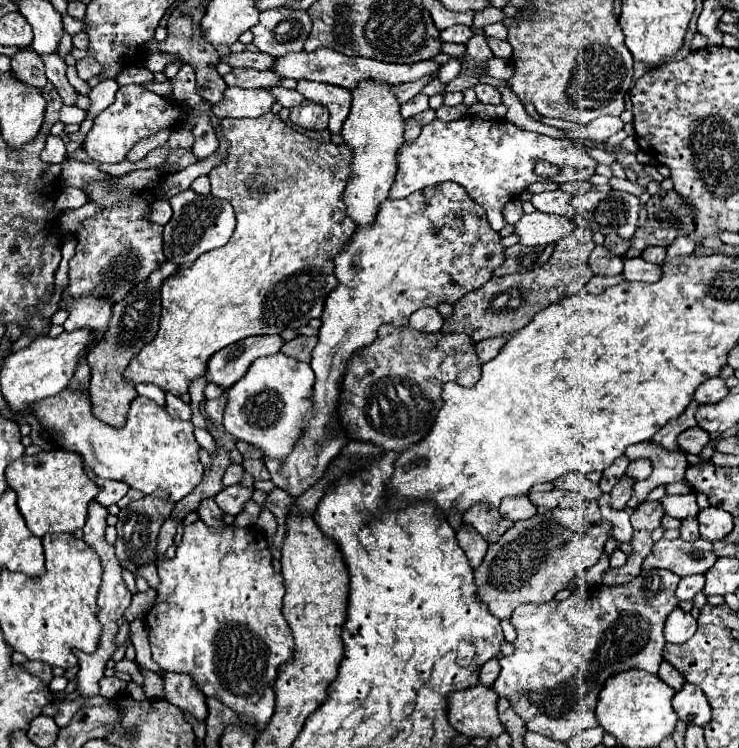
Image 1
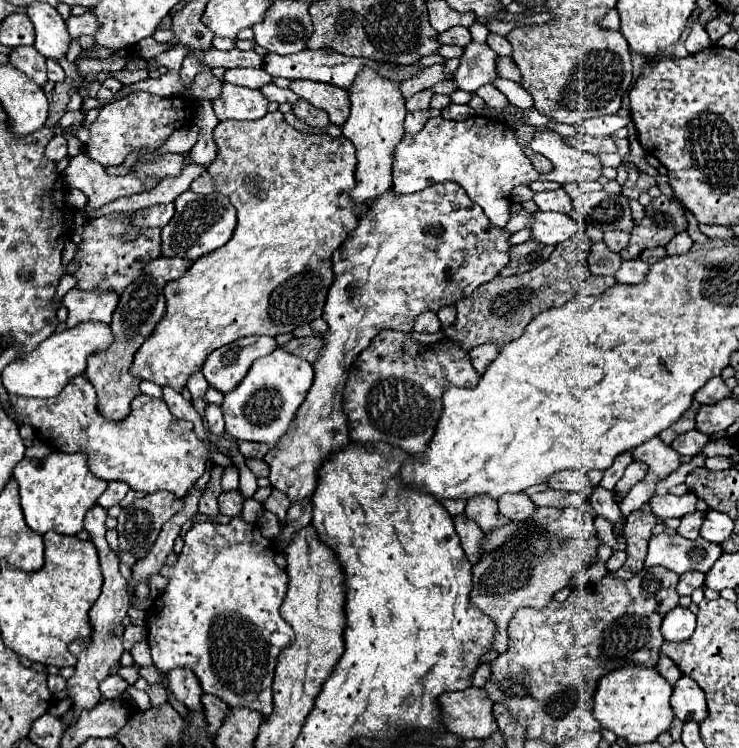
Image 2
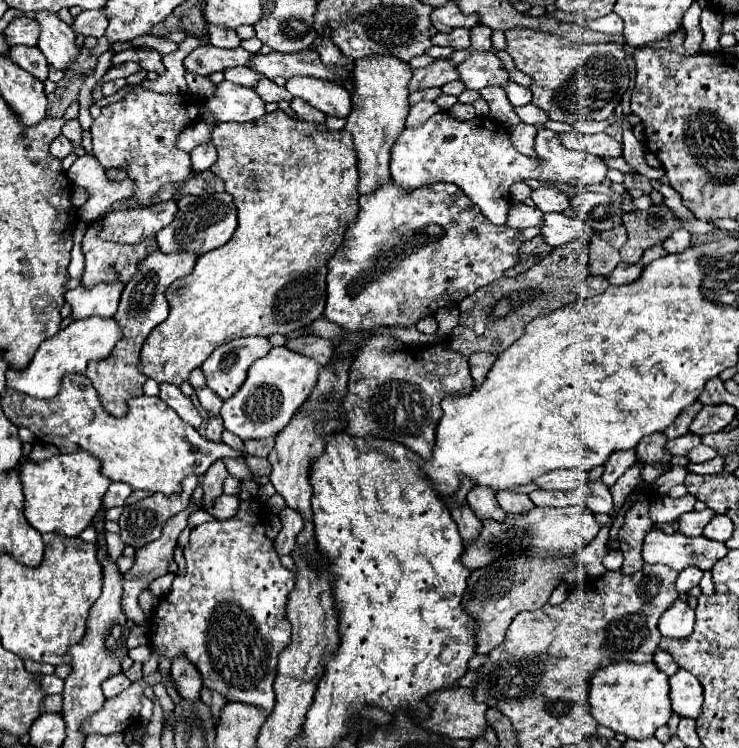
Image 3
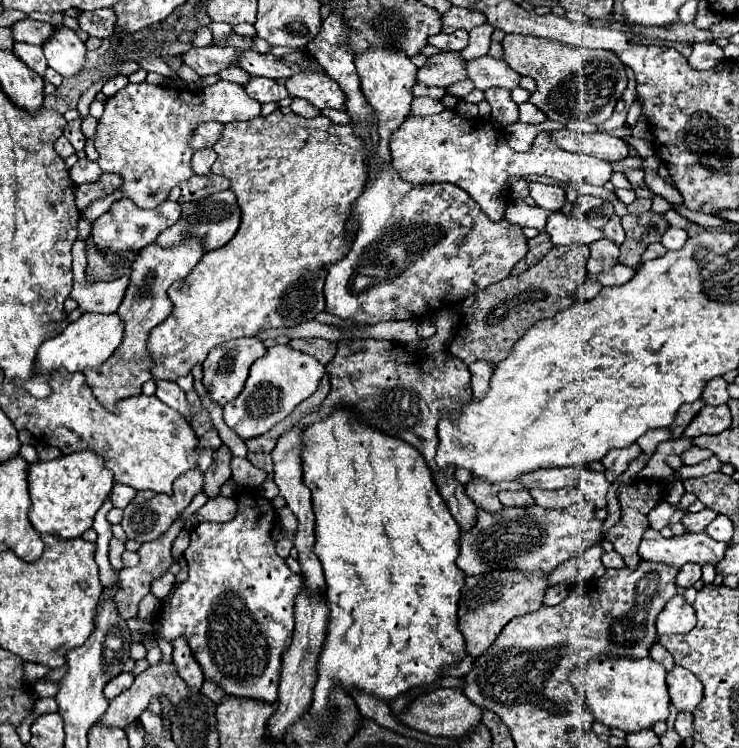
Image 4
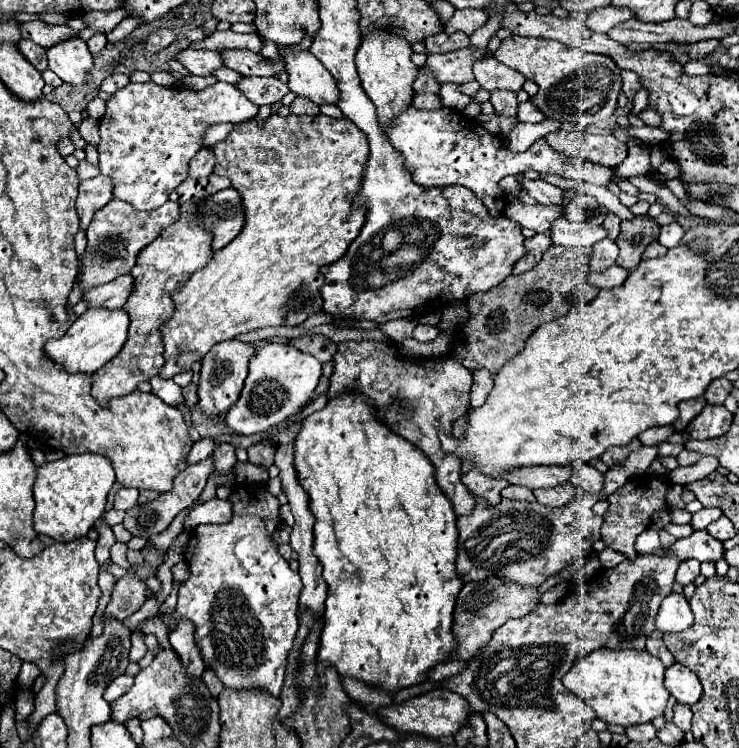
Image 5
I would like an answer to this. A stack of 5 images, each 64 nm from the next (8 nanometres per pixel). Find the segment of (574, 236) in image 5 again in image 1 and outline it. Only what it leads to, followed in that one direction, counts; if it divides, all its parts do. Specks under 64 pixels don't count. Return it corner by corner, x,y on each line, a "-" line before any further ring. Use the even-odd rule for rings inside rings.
544,212
524,214
516,222
516,234
520,236
520,244
526,246
554,244
556,240
568,236
572,228
574,228
572,220
566,220
564,216
558,214
544,214

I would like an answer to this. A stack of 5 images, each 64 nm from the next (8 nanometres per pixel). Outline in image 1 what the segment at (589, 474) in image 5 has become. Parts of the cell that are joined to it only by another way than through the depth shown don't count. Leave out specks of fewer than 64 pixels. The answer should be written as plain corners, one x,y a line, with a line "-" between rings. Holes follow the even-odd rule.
602,494
598,498
600,514
602,518
612,522
612,532
618,542
630,542
632,538
632,526
630,526
630,514
626,510
614,510
610,506
610,494

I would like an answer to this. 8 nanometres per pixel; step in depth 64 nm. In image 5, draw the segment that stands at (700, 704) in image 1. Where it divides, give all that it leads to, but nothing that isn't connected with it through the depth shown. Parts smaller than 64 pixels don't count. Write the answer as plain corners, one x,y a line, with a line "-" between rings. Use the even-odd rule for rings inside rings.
672,664
666,668
666,678
664,678
666,690
680,702
680,704
696,704
702,696
702,684
700,680
682,664

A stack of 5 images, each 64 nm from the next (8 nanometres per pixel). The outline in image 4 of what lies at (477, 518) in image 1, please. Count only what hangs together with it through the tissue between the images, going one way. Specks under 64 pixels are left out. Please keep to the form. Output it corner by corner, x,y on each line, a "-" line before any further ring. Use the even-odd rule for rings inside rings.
472,476
472,480
466,484
466,492
468,496
474,500
474,504
478,508
484,508
488,512
498,512
502,508
500,500
498,500
498,492
502,490
523,490
527,489
519,482
500,482
500,484
490,484
478,476

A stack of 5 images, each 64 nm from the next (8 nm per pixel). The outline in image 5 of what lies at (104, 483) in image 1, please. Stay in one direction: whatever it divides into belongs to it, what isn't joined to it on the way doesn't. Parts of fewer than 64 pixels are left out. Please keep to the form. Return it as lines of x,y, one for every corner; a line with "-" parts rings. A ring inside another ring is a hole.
122,488
114,496
114,508
116,510
130,510
138,504
138,490
136,488

